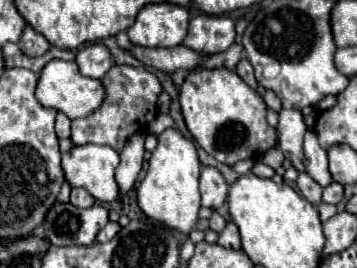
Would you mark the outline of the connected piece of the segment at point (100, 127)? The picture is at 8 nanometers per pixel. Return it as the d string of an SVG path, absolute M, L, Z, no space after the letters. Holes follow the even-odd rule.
M112 66L108 74L102 78L106 96L100 108L96 108L92 114L84 118L72 120L72 142L82 144L106 144L114 150L122 150L124 142L136 134L144 132L146 126L156 118L156 100L162 92L162 84L156 78L156 74L148 72L146 68L132 68L132 66ZM118 132L120 132L120 146L118 146Z

